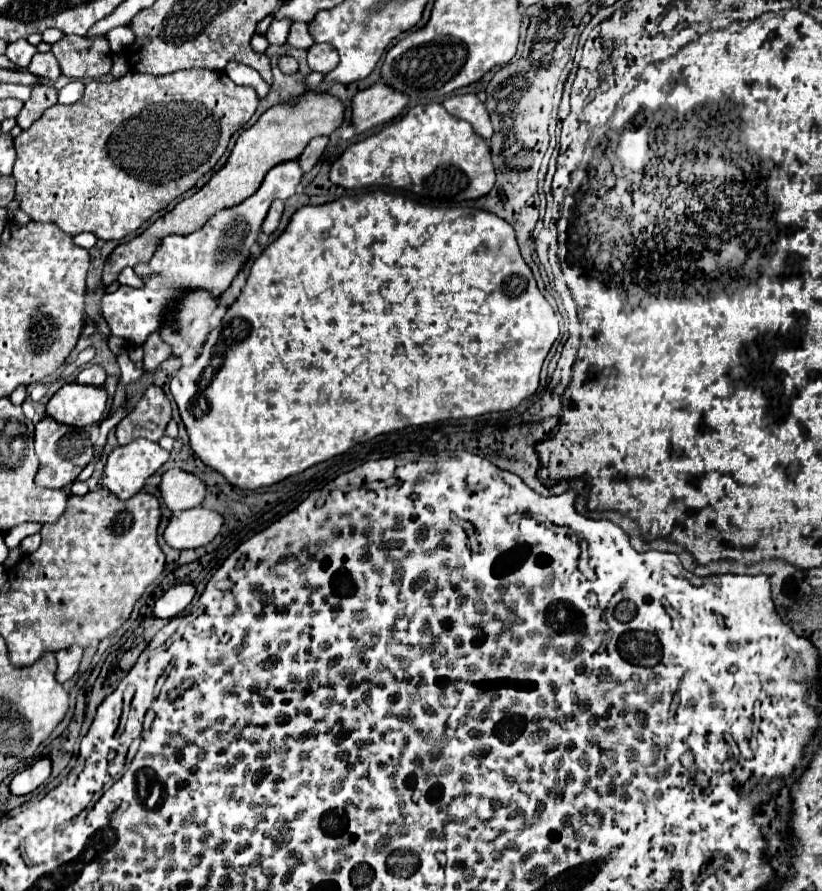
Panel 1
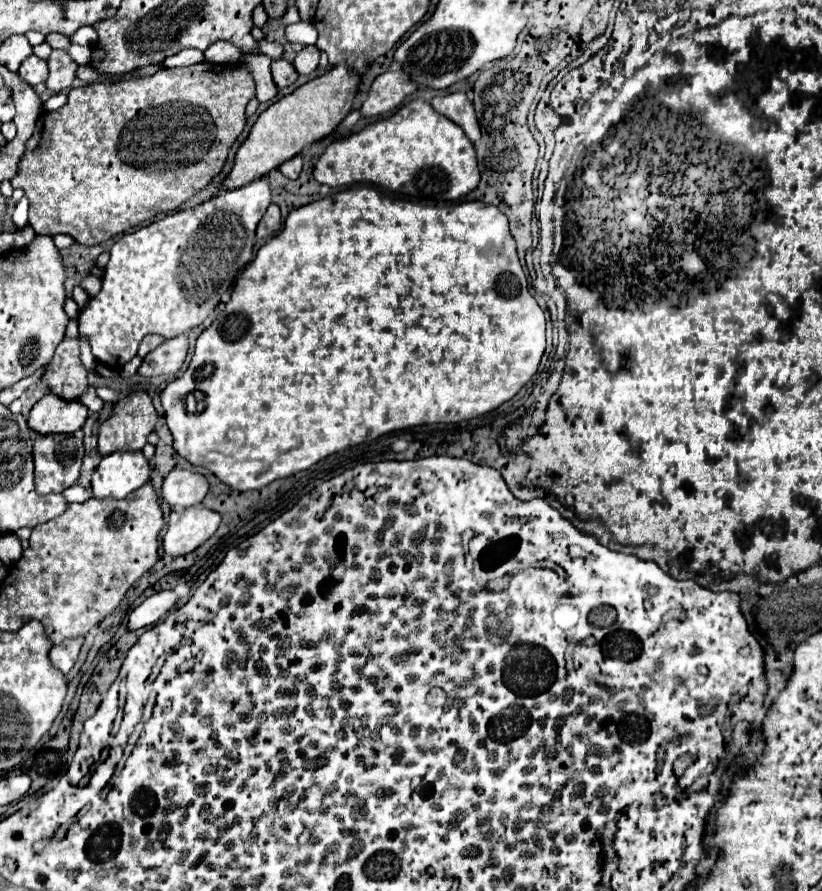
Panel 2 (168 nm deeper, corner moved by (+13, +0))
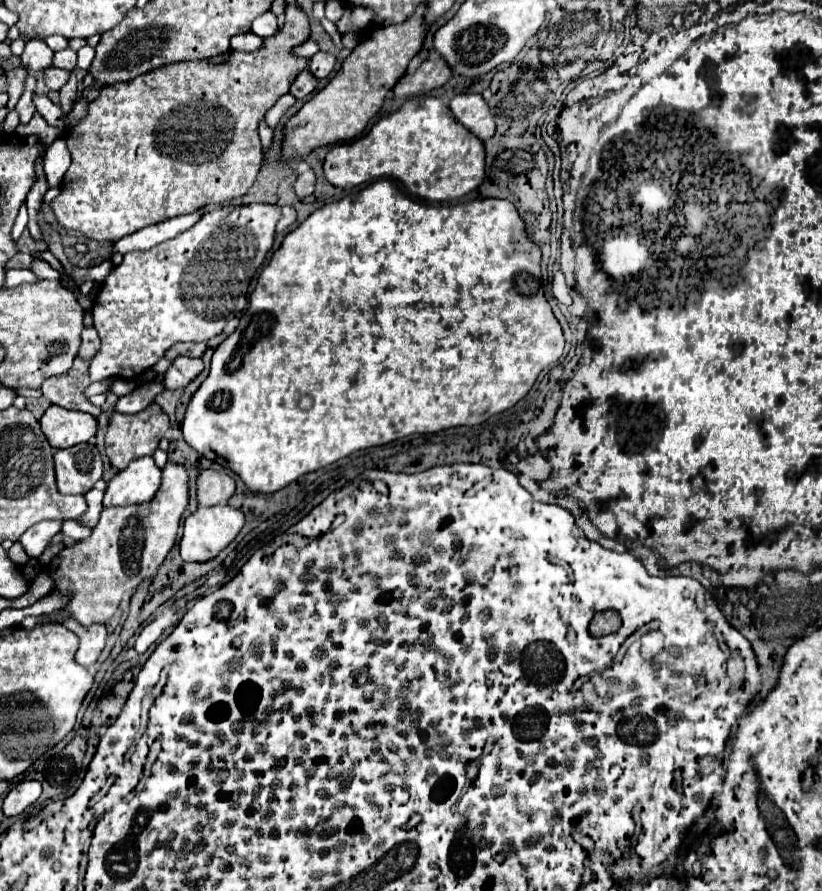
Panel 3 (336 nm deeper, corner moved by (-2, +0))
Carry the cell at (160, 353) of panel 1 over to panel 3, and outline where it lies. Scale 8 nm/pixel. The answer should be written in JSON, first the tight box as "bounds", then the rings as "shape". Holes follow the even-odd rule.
{"bounds":[167,343,207,359],"shape":[[[177,343],[167,351],[167,359],[175,359],[179,355],[185,357],[203,357],[203,353],[207,351],[207,343]]]}

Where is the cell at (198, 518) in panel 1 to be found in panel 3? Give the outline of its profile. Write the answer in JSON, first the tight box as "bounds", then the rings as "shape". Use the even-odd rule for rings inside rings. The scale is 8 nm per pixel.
{"bounds":[179,505,245,563],"shape":[[[215,505],[215,507],[197,507],[195,513],[191,513],[183,523],[183,537],[179,543],[179,553],[183,561],[193,563],[205,563],[215,559],[241,531],[245,525],[245,515],[229,505]]]}

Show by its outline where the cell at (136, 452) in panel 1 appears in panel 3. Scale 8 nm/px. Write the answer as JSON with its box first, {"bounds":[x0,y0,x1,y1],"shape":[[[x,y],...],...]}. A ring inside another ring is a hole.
{"bounds":[105,457,161,507],"shape":[[[153,457],[135,459],[125,471],[117,473],[107,491],[105,507],[127,507],[149,503],[161,485],[161,469],[155,465]]]}

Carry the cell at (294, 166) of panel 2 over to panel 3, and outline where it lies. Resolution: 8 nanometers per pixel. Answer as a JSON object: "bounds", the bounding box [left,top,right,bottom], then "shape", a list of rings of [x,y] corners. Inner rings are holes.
{"bounds":[293,169,315,201],"shape":[[[307,169],[307,171],[299,173],[293,189],[295,189],[297,199],[301,199],[301,201],[303,201],[305,197],[313,195],[313,191],[315,191],[315,173],[313,173],[313,169]]]}

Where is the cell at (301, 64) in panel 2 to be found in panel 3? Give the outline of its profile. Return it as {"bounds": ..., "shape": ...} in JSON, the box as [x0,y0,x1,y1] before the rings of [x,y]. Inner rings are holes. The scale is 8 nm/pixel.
{"bounds":[309,51,335,79],"shape":[[[319,51],[309,59],[309,71],[315,75],[315,79],[325,79],[335,67],[335,55]]]}

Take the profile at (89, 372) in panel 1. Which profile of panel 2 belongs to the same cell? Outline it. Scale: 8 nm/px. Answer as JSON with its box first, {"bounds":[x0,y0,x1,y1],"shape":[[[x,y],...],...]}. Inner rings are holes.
{"bounds":[80,385,102,413],"shape":[[[88,385],[88,387],[84,389],[84,393],[80,395],[80,401],[82,401],[92,413],[98,413],[98,411],[102,409],[102,401],[100,401],[100,397],[96,395],[96,387],[92,387],[92,385]]]}

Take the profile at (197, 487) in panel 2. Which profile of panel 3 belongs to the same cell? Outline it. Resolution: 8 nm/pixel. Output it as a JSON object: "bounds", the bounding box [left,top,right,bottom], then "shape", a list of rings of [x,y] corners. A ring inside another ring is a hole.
{"bounds":[197,469,235,505],"shape":[[[205,469],[197,479],[199,505],[225,505],[235,493],[235,479],[229,473]]]}

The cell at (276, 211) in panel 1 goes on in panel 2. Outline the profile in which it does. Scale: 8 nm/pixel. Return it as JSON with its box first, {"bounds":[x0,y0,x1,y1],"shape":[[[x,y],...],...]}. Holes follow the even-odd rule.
{"bounds":[256,205,280,239],"shape":[[[270,205],[264,213],[264,217],[260,219],[258,223],[258,229],[256,229],[256,237],[258,239],[266,239],[270,237],[274,231],[280,229],[280,209],[278,205]]]}

